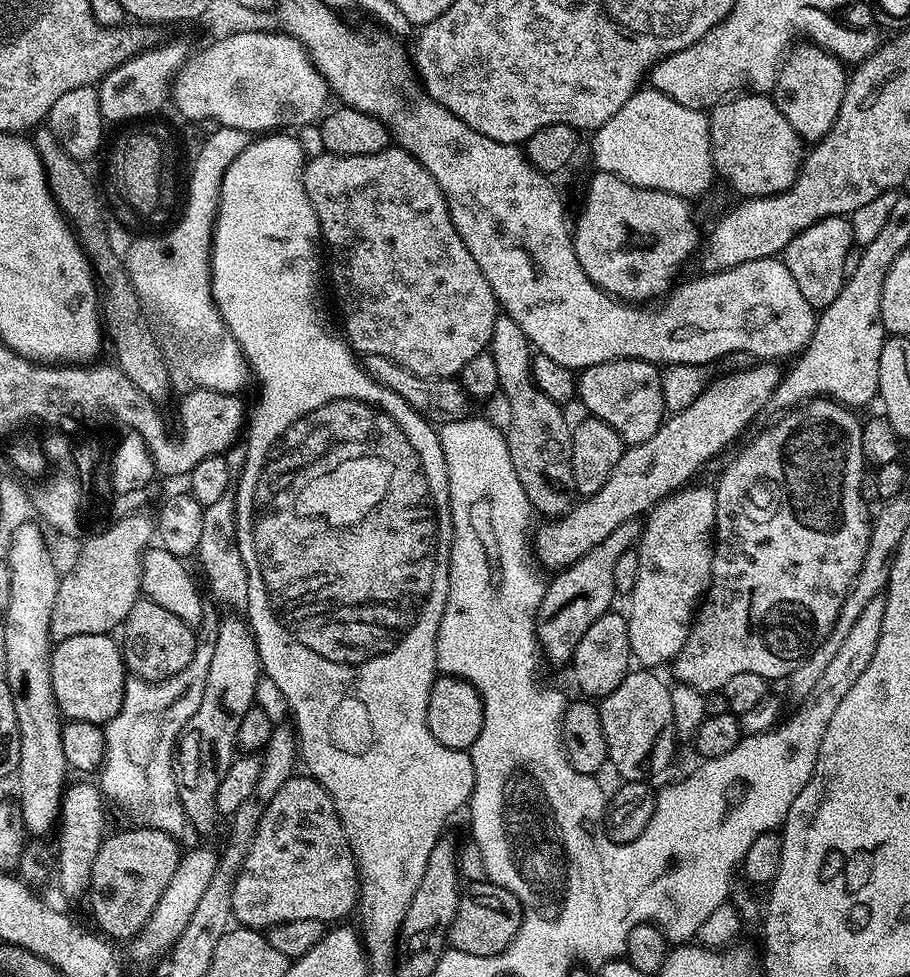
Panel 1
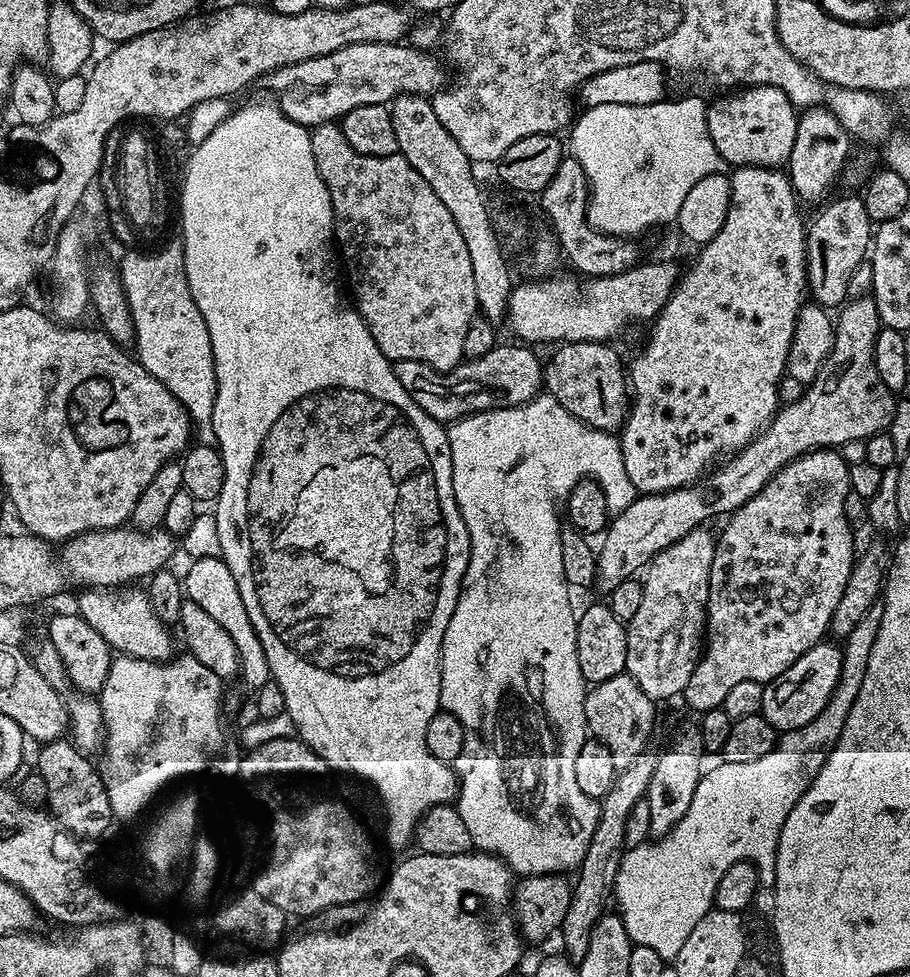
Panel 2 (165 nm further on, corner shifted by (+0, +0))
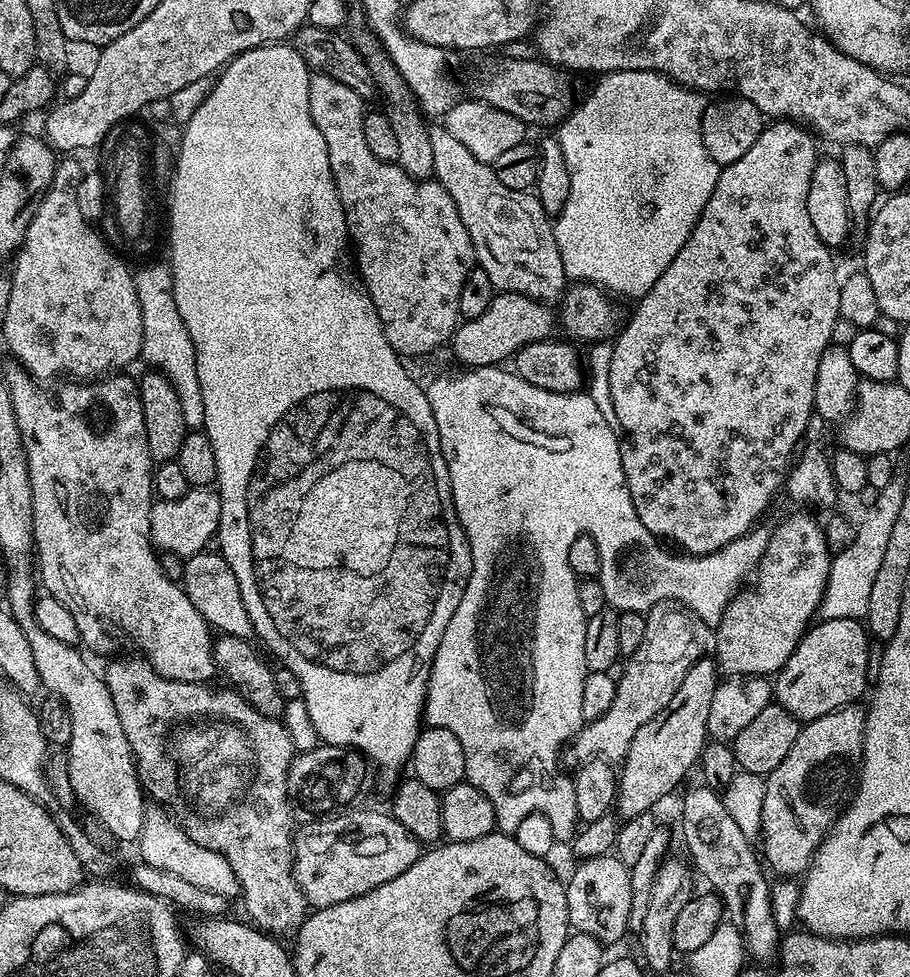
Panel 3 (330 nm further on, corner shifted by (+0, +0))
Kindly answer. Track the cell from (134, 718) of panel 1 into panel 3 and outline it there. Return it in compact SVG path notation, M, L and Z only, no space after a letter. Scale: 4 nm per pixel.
M149 813L145 817L143 830L140 832L140 839L137 845L140 852L141 863L155 866L160 870L167 870L170 874L175 874L186 882L199 886L202 890L213 891L214 894L222 894L225 898L236 897L241 893L240 883L234 877L234 870L226 858L216 851L207 850L204 846L199 846L189 838L175 821L164 822L160 814Z

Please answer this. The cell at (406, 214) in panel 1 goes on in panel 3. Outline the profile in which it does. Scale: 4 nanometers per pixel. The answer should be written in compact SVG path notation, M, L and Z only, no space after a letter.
M316 72L309 79L308 93L310 118L314 118L314 126L318 126L326 142L326 154L330 154L330 170L334 174L342 210L346 214L348 238L354 249L354 264L365 290L374 302L374 310L378 310L386 342L390 342L393 350L404 358L424 356L443 344L445 347L462 320L458 310L462 282L476 264L476 251L466 226L462 226L462 218L458 218L454 198L450 198L448 191L436 179L416 180L406 174L399 164L374 158L370 146L366 146L364 133L366 101L354 94L350 86L342 86L338 78L330 78L325 72Z

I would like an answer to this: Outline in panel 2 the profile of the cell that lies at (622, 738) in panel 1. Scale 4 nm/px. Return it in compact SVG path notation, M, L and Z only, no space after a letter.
M621 674L601 684L591 685L584 698L588 731L595 739L601 740L610 750L617 769L623 770L640 757L649 747L652 731L656 728L657 701L642 691L634 678Z

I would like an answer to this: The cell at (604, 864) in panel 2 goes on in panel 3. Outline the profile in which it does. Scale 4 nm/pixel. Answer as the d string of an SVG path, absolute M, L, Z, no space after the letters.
M705 658L694 662L690 670L682 678L682 686L634 734L628 753L618 768L618 787L616 790L615 811L624 820L634 818L643 812L652 812L655 804L663 796L668 796L688 776L691 768L697 767L700 756L710 737L708 723L710 722L710 702L714 698L714 690L718 683L716 661Z

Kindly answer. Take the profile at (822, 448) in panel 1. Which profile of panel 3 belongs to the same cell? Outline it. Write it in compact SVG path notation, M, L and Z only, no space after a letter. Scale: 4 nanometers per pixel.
M792 516L772 528L769 545L754 571L756 581L753 582L752 588L756 592L738 591L726 605L719 624L714 628L714 659L717 669L724 676L771 677L779 673L819 613L820 603L824 600L824 591L828 585L828 575L832 569L832 558L833 553L828 549L824 528L820 524L816 525L810 517Z

